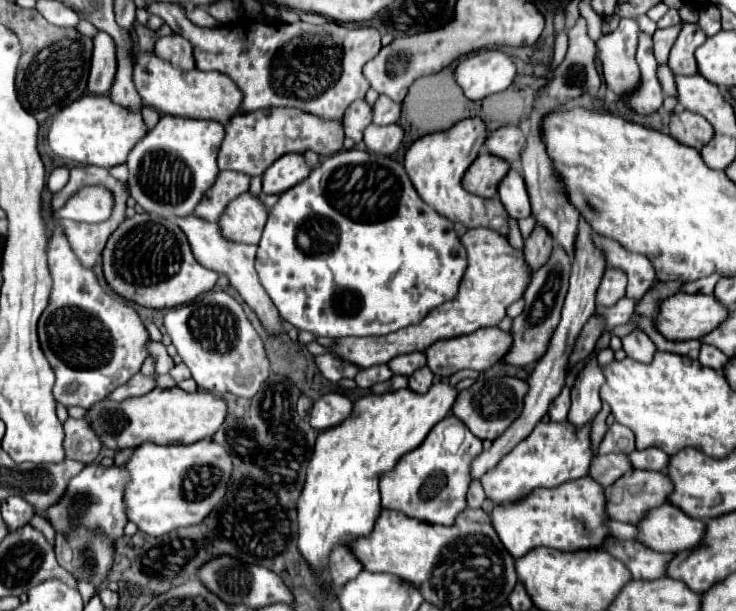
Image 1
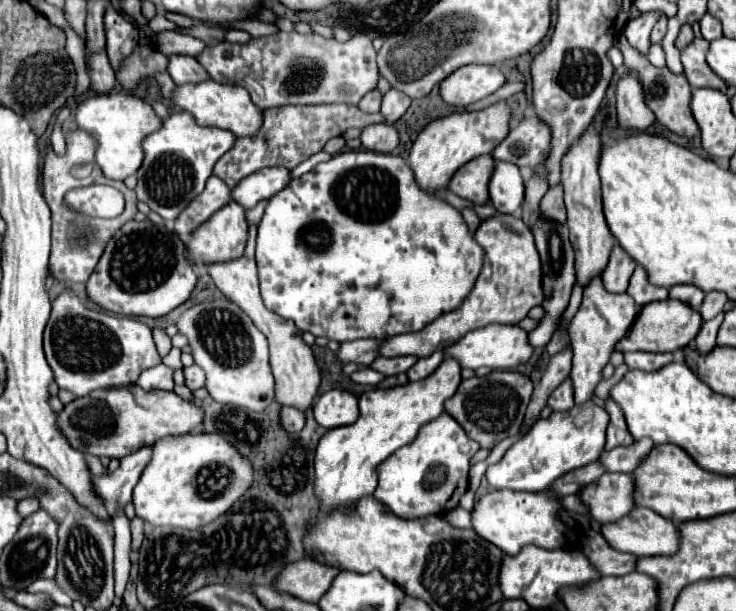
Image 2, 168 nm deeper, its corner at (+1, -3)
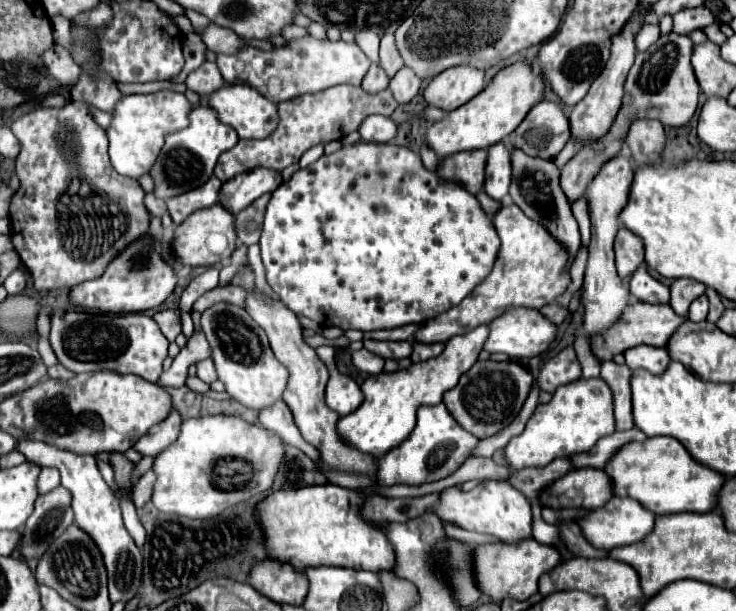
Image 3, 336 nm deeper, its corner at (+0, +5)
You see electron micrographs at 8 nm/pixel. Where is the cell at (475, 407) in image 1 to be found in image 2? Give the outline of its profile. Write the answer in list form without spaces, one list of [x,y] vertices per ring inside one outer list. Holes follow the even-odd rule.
[[[492,371],[486,377],[464,379],[458,391],[444,403],[444,407],[446,413],[460,423],[460,427],[466,431],[470,439],[474,439],[484,449],[492,449],[502,439],[518,433],[530,397],[532,397],[530,377],[518,371]]]

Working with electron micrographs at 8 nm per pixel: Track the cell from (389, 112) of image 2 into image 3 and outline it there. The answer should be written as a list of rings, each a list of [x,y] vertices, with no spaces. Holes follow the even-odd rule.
[[[401,67],[389,83],[389,89],[397,103],[409,103],[419,93],[419,87],[421,79],[415,77],[415,73],[409,67]]]

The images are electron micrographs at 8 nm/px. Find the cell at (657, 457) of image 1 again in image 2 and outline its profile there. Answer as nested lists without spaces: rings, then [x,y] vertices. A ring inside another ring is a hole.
[[[640,439],[628,447],[614,447],[610,451],[604,451],[598,461],[606,471],[632,473],[632,469],[638,467],[638,463],[646,457],[646,453],[650,453],[652,445],[654,443],[650,439]]]

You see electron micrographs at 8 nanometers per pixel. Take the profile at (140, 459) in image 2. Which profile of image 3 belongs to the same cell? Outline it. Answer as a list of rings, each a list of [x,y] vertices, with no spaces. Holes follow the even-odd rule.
[[[173,409],[171,415],[161,421],[159,425],[155,425],[153,429],[147,431],[147,435],[143,435],[137,443],[135,443],[135,451],[139,451],[143,457],[145,455],[159,455],[167,445],[171,445],[177,435],[179,435],[179,425],[181,425],[181,415]]]

